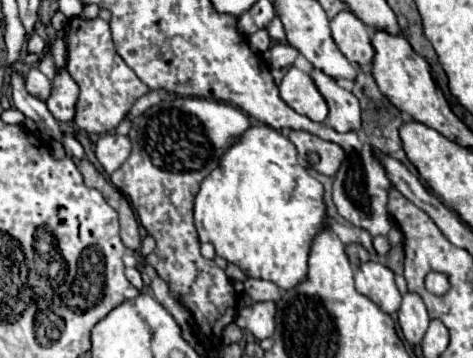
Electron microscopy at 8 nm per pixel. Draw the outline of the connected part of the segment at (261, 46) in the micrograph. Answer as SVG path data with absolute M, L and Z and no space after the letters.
M258 30L248 38L248 44L250 44L250 50L254 50L254 54L262 54L270 48L270 36L266 30Z

